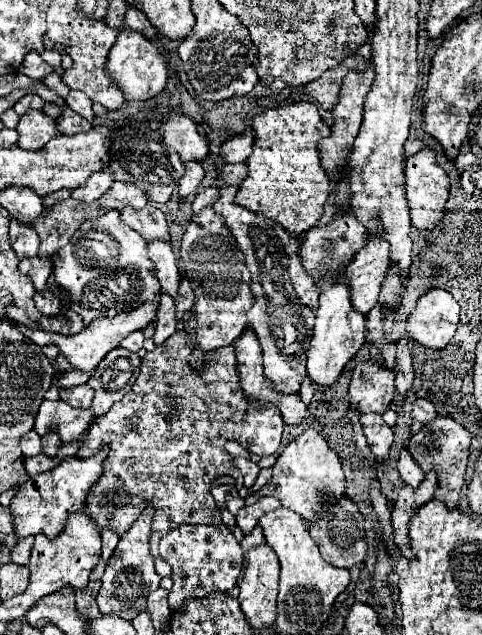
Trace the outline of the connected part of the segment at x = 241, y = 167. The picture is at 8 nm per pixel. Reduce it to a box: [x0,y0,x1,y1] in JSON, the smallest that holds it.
[215,163,247,189]

